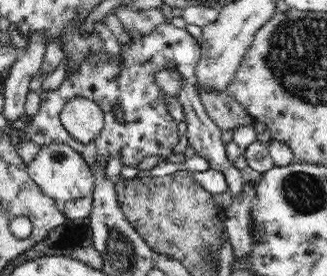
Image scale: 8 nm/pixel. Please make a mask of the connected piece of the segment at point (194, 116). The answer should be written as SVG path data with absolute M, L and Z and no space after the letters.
M181 78L180 81L182 81L183 88L180 92L180 96L177 98L181 102L186 118L188 146L194 149L199 160L202 159L209 162L209 168L218 170L218 172L224 175L227 190L230 192L230 198L232 200L237 199L239 194L244 191L244 179L242 179L241 170L238 170L238 167L231 162L226 154L226 147L222 139L220 139L221 128L206 114L206 111L204 111L204 105L202 105L198 93L196 93L196 85L193 84L193 81L187 79L181 80Z

